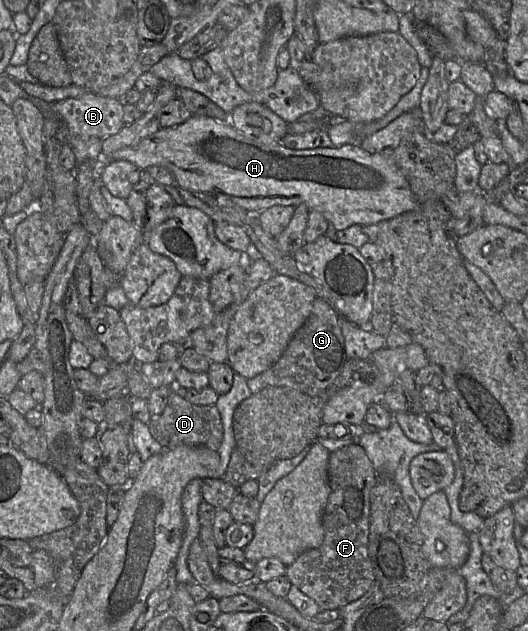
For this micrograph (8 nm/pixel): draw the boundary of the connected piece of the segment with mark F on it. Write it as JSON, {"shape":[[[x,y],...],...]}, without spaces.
{"shape":[[[349,444],[332,453],[329,457],[328,476],[330,495],[323,512],[322,525],[324,540],[320,547],[303,552],[286,568],[286,576],[291,584],[313,599],[321,611],[337,610],[361,598],[375,581],[368,555],[370,525],[370,494],[377,482],[377,473],[363,447]]]}

